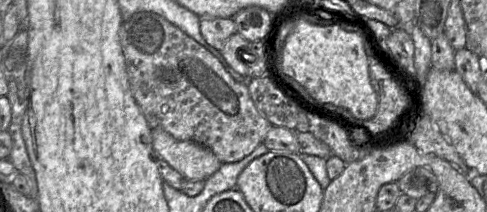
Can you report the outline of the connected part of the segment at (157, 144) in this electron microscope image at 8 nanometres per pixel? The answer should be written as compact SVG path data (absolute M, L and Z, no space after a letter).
M161 128L152 129L153 149L186 180L205 181L222 165L207 147L194 141L180 141Z

